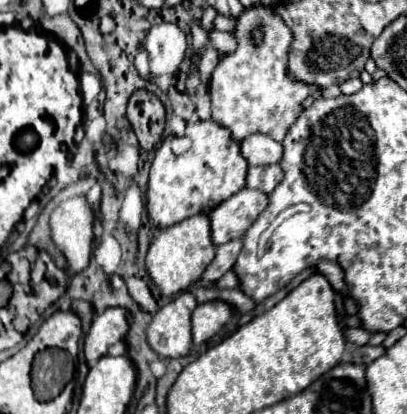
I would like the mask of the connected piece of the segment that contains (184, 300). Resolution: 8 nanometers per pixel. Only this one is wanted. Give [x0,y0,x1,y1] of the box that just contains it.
[147,292,197,358]

